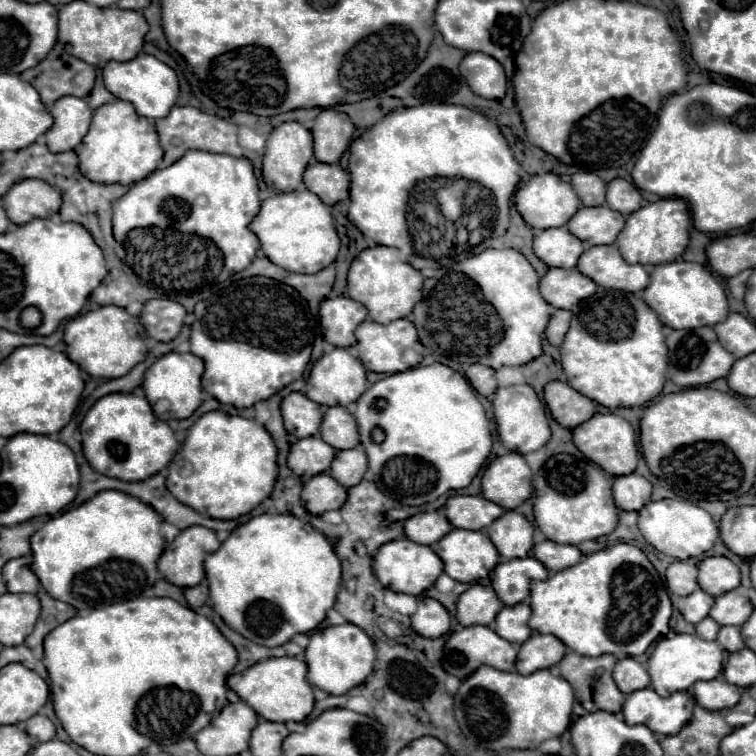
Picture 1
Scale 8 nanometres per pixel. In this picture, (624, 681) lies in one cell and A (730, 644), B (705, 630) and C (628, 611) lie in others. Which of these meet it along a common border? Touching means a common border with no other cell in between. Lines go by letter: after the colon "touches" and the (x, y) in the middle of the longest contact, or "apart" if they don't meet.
A: apart
B: apart
C: touches (626, 656)

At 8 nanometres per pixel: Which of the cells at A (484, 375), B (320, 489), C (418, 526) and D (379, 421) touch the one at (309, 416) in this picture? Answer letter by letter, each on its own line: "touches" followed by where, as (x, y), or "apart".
A: apart
B: apart
C: apart
D: apart

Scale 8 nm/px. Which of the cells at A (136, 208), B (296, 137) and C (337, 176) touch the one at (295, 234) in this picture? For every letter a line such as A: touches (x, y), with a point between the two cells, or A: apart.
A: touches (253, 220)
B: touches (285, 192)
C: touches (316, 196)

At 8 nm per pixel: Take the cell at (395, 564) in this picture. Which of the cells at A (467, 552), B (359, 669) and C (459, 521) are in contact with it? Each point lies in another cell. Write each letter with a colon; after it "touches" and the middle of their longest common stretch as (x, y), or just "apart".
A: touches (438, 556)
B: apart
C: apart

